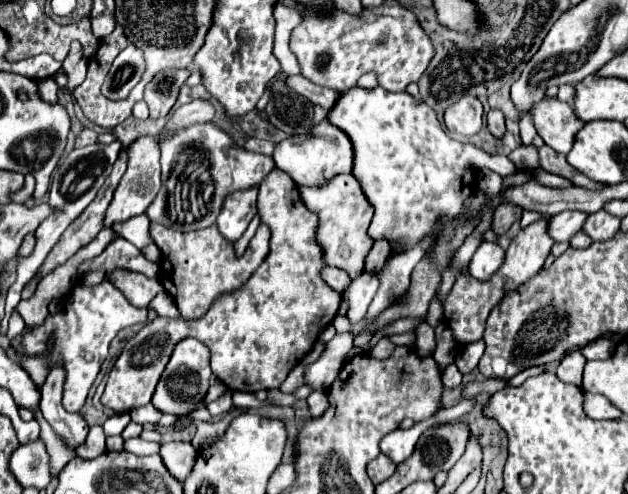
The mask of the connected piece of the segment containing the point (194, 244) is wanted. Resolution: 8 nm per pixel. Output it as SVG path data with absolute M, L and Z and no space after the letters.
M152 224L150 236L162 252L162 268L166 270L160 272L160 282L164 282L166 286L172 284L172 288L166 288L166 292L174 298L182 318L194 320L198 316L204 316L218 296L236 292L262 264L268 256L270 230L266 224L260 224L256 236L250 240L246 252L241 257L234 256L232 244L220 236L216 226L196 232L178 232L160 224Z

